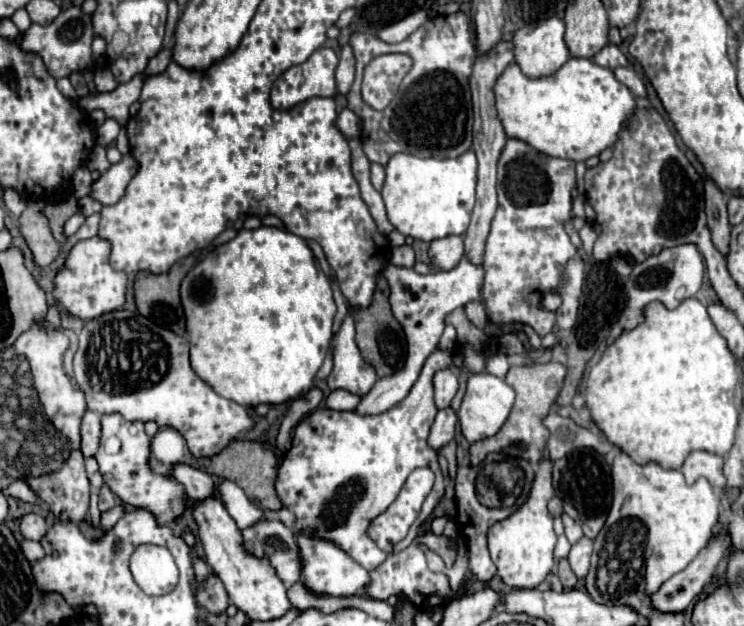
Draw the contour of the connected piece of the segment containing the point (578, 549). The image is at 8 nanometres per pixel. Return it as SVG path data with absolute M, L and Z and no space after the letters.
M582 537L578 543L572 545L572 549L568 553L568 561L578 579L586 577L586 573L590 569L590 555L592 555L592 541L588 537Z

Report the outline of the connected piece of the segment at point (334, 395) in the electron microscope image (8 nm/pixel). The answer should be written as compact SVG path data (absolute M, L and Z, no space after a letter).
M336 389L336 391L332 391L330 393L330 397L328 397L328 407L330 409L338 409L338 411L352 411L352 409L356 409L358 407L358 403L360 403L360 395L352 395L350 391L344 391L344 389Z

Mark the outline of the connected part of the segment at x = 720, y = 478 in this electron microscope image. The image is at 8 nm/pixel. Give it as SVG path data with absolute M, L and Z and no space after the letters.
M692 451L682 465L682 473L688 483L694 483L700 477L706 477L714 489L722 489L726 479L722 471L724 459L708 451Z

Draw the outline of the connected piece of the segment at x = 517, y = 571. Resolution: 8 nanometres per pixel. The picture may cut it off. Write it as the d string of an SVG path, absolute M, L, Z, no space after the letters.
M542 459L526 503L516 513L506 517L504 521L498 521L496 525L492 525L490 531L488 531L488 549L490 549L492 561L498 567L500 579L508 587L534 589L546 579L546 575L554 567L552 551L554 551L554 545L556 545L556 533L552 529L552 515L546 509L552 495L554 495L552 461Z

